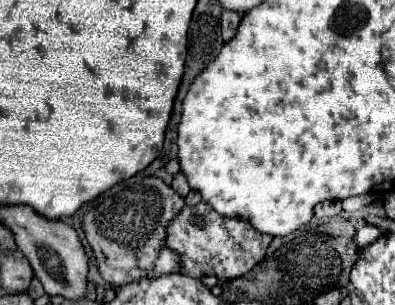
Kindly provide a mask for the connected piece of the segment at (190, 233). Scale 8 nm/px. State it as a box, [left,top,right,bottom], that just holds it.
[166,203,270,281]

